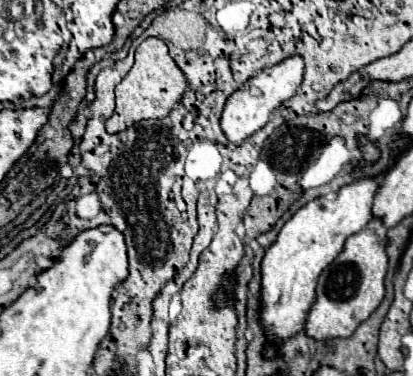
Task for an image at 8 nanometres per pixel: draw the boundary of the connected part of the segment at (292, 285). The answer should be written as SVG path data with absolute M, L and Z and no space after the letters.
M364 176L360 180L354 180L352 184L342 186L336 192L334 200L326 200L324 196L320 196L320 198L308 202L282 226L276 242L266 250L266 256L262 260L262 302L264 302L264 308L260 312L260 322L266 328L266 336L272 344L282 342L302 330L306 316L308 316L308 310L316 298L316 280L318 280L320 272L340 254L340 250L344 250L346 238L358 234L374 218L372 216L372 202L374 202L378 188L380 188L378 176L372 176L372 178Z

